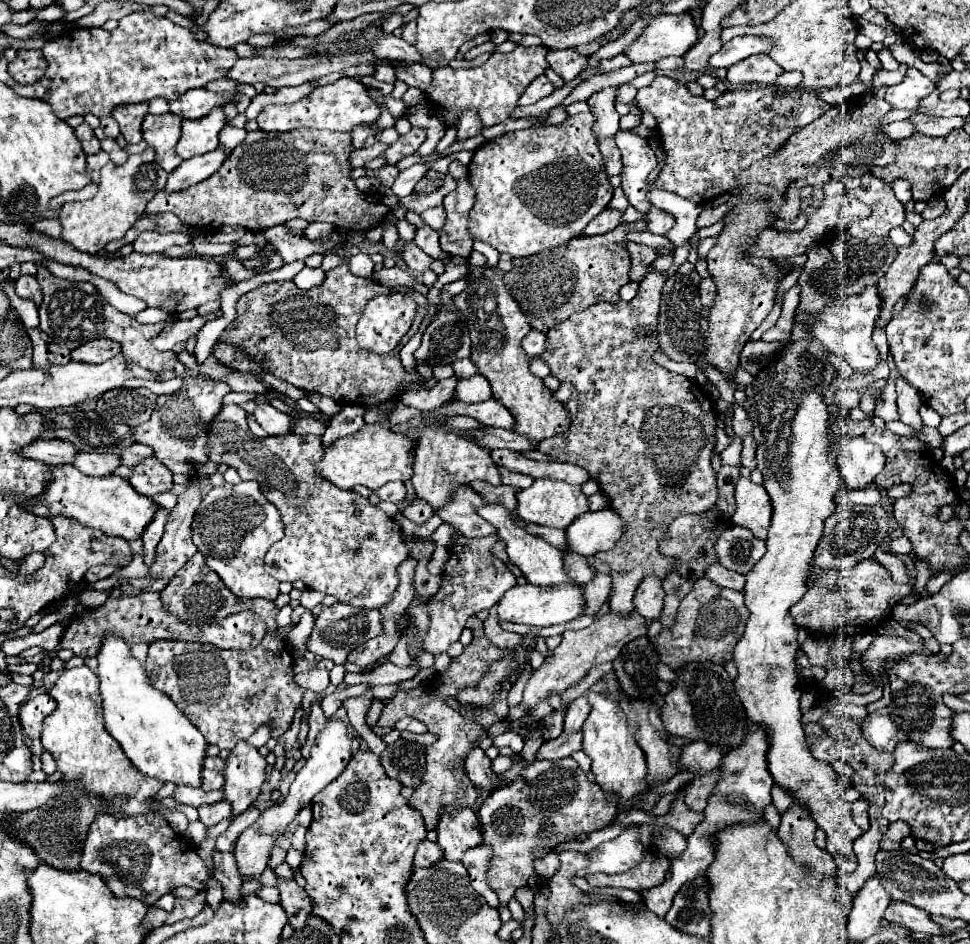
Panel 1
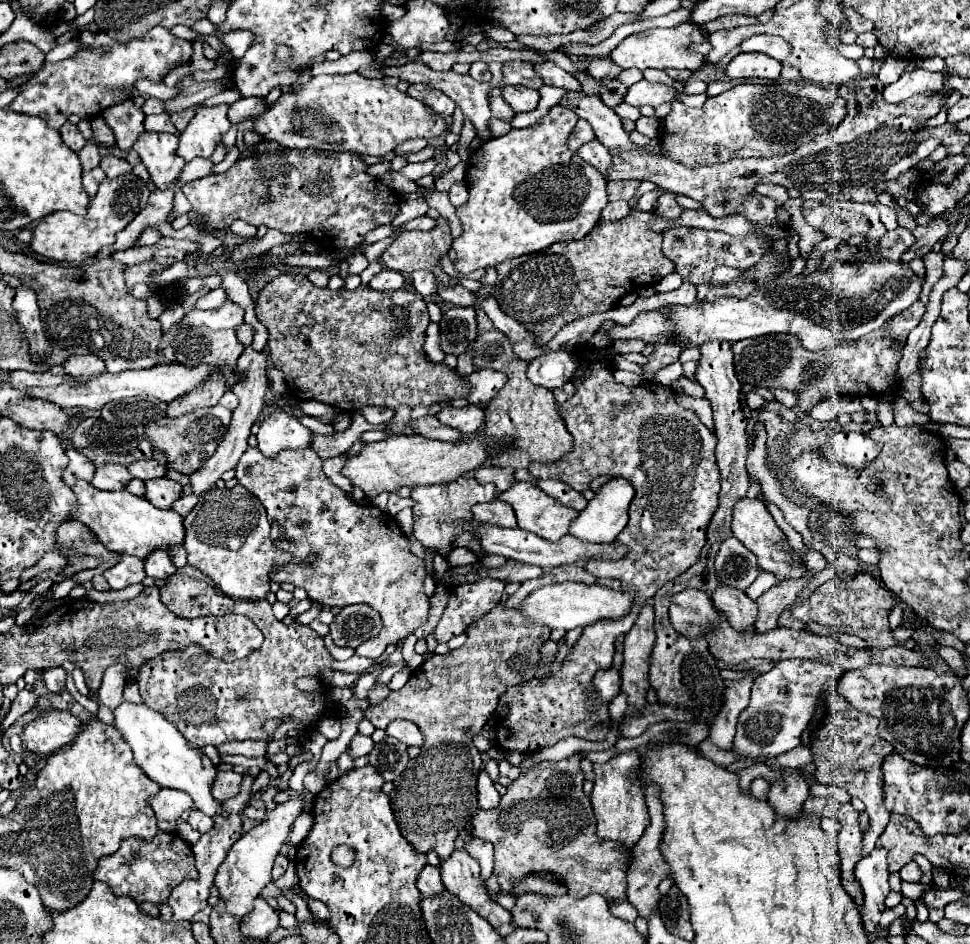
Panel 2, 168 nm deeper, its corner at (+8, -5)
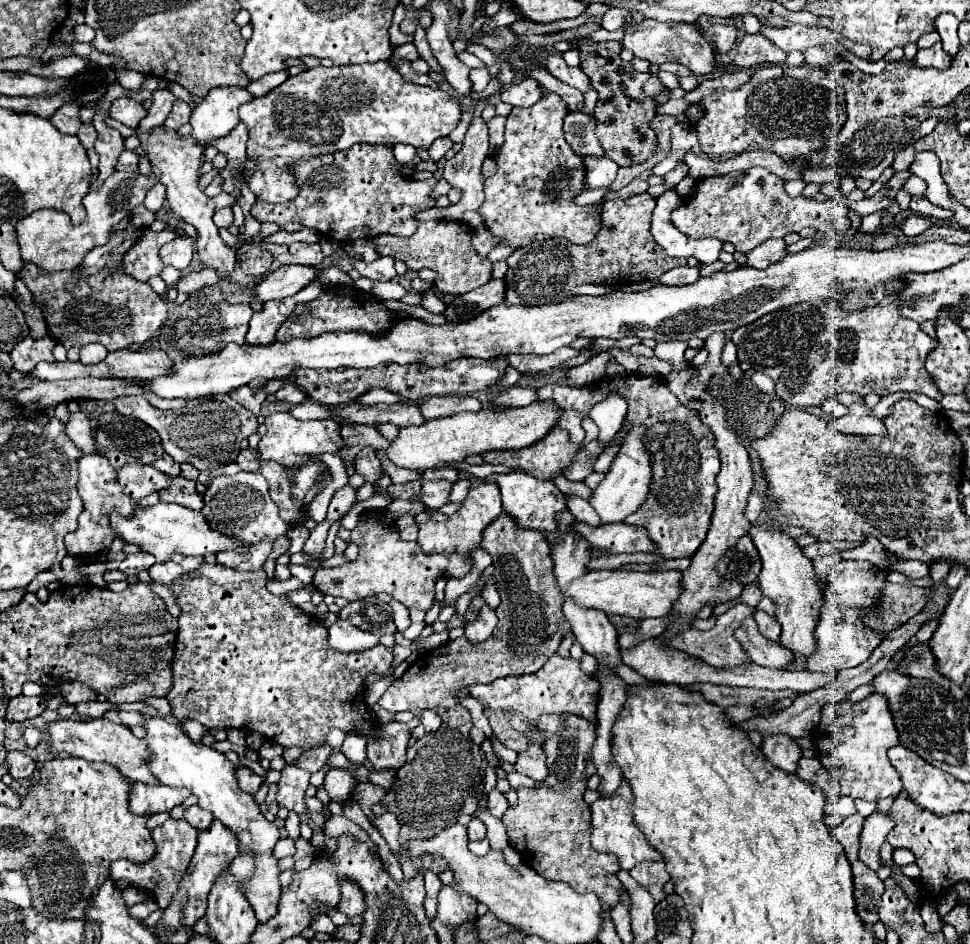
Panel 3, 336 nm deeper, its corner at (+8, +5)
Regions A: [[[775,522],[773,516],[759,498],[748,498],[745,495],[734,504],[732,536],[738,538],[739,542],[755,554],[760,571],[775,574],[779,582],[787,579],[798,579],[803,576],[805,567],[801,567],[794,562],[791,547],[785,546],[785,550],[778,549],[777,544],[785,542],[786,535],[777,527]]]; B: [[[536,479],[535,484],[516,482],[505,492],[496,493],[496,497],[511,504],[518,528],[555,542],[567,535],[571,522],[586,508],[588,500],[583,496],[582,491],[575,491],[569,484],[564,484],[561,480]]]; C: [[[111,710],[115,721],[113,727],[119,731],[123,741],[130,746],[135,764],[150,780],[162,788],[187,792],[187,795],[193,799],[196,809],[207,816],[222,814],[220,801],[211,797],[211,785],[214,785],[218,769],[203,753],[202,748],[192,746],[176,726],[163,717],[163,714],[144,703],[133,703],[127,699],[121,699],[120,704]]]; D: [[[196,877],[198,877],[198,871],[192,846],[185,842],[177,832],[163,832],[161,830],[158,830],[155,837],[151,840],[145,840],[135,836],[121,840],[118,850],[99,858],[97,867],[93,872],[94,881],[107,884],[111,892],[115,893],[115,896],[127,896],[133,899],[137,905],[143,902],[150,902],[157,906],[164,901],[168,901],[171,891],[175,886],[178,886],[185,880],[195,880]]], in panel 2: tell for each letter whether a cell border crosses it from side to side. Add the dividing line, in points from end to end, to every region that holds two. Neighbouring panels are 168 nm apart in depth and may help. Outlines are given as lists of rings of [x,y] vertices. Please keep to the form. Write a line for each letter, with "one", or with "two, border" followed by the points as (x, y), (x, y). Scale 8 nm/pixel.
A: one
B: two, border (535, 485), (560, 502), (580, 512)
C: one
D: one

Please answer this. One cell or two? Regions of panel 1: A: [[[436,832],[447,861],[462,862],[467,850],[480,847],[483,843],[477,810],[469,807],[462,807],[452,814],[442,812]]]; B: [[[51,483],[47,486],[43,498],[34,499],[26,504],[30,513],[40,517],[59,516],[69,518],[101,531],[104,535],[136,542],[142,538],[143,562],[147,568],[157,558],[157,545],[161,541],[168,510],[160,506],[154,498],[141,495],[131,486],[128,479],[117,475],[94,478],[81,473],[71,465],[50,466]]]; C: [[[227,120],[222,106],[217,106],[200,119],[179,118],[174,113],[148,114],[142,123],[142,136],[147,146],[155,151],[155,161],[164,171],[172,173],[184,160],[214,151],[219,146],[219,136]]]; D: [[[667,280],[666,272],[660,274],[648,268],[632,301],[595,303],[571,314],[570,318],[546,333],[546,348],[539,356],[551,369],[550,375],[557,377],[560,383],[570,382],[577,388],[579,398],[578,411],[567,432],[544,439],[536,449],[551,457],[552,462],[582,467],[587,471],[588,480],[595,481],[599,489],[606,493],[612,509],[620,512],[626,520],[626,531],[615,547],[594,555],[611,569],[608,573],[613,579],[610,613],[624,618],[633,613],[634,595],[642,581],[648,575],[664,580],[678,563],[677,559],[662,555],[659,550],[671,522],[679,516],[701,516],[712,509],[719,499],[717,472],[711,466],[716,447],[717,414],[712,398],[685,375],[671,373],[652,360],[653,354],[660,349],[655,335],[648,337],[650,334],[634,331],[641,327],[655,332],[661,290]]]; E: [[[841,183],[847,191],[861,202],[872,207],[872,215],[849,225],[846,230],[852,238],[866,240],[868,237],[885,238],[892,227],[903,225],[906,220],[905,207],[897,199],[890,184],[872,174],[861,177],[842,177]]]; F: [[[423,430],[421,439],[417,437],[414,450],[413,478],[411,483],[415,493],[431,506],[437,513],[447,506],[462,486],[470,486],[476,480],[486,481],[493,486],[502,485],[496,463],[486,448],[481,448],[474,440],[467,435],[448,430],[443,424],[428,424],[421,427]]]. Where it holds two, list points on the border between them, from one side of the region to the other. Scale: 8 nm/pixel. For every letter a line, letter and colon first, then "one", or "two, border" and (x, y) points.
A: one
B: two, border (160, 506), (146, 525), (141, 535), (142, 537)
C: two, border (182, 120), (180, 137), (176, 142), (175, 151), (183, 160)
D: one
E: one
F: one

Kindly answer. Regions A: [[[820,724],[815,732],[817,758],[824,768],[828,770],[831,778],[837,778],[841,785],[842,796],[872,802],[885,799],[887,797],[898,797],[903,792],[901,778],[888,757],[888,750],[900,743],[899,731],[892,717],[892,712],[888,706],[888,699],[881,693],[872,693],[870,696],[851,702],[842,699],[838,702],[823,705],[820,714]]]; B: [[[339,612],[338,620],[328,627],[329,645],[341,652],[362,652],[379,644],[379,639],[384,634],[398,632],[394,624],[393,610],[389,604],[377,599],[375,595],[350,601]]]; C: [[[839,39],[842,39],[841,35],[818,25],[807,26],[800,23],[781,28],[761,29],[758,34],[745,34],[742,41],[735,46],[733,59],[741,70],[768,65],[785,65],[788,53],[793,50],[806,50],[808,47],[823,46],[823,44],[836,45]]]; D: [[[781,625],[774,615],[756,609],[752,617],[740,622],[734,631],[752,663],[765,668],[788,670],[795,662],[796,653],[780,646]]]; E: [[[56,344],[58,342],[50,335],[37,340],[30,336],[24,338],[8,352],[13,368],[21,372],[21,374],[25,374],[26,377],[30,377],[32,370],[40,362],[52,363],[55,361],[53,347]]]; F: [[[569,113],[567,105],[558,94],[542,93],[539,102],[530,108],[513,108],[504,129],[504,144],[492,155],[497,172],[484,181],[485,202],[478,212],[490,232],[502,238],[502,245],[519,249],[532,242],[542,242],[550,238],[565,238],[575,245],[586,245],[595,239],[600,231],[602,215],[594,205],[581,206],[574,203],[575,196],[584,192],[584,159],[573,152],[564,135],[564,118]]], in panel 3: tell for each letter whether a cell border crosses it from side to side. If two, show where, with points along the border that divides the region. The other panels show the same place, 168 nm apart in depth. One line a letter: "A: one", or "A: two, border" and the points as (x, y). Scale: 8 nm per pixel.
A: one
B: two, border (339, 618), (346, 619), (360, 629), (370, 631), (379, 637)
C: two, border (759, 33), (768, 37), (787, 53)
D: two, border (752, 616), (758, 631), (770, 641), (778, 643)
E: one
F: one

